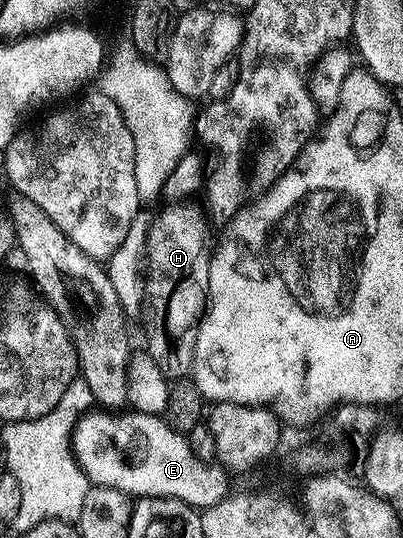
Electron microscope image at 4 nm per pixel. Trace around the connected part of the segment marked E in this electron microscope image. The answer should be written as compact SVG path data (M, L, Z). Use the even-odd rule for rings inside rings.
M91 412L80 423L74 439L74 451L80 468L92 485L114 487L136 499L172 497L200 511L213 508L225 500L229 477L227 470L218 463L202 461L188 443L189 438L176 432L167 420L155 416L145 418L146 423L138 426L136 433L128 439L128 445L132 448L131 457L126 446L116 445L116 433L103 417L105 414L100 413Z

